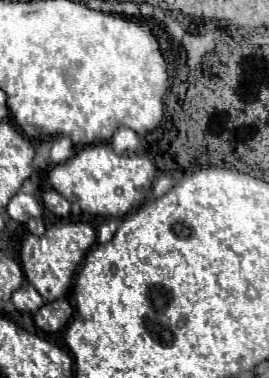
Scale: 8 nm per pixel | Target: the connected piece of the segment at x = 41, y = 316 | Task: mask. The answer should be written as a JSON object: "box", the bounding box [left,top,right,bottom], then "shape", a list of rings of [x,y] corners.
{"box":[33,299,73,333],"shape":[[[57,299],[51,303],[45,303],[35,315],[33,321],[37,327],[41,327],[47,333],[57,333],[63,329],[73,315],[73,307],[69,305],[67,299]]]}

